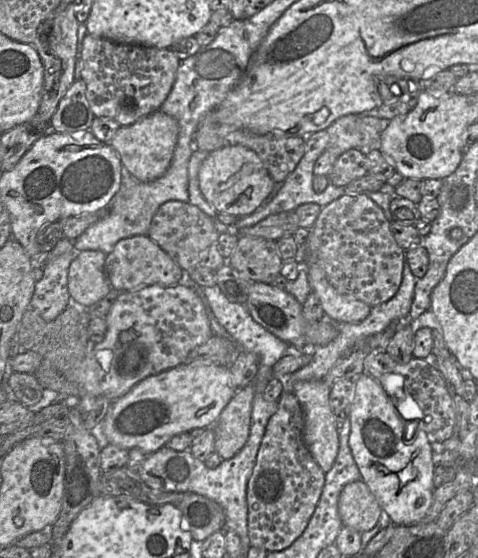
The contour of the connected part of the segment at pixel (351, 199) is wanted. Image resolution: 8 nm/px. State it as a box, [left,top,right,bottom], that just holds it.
[293,193,405,307]

